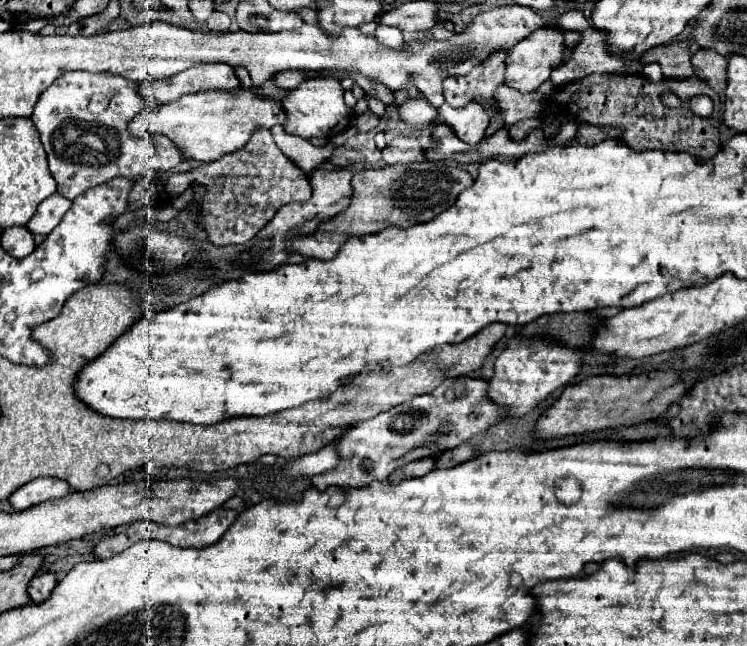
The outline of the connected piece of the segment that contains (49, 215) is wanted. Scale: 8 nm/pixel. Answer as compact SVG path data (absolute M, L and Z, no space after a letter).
M59 193L47 197L45 201L41 201L35 215L29 219L27 229L31 233L41 233L41 235L51 233L51 229L55 229L55 225L63 219L63 215L67 213L69 207L71 207L71 201L61 197Z

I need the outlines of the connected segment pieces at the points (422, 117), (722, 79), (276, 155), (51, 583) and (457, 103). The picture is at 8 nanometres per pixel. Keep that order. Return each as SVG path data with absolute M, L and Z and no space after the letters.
M423 97L407 99L403 105L397 105L395 109L397 109L399 119L401 119L405 125L413 127L413 129L421 129L421 127L425 127L425 125L431 125L433 119L435 119L435 115L437 115L437 111L435 111L435 109L429 105L429 101L423 99Z
M699 49L691 57L695 75L709 83L711 89L715 89L719 95L725 91L727 85L727 59L719 55L715 49Z
M257 129L251 135L251 139L245 143L245 149L239 149L237 153L229 153L229 157L221 157L221 161L213 161L213 163L193 169L191 179L207 187L207 193L201 199L201 209L203 209L203 227L209 233L209 241L213 245L245 243L251 237L255 237L275 217L281 205L295 203L295 201L307 201L311 197L307 173L303 173L297 165L293 165L283 155L283 151L275 145L269 129Z
M47 571L47 573L35 575L35 577L29 581L29 587L27 587L31 601L33 601L35 605L43 603L43 601L51 595L51 591L55 589L55 585L57 585L57 575L55 575L55 573Z
M497 49L485 61L477 63L465 77L447 77L443 81L443 95L451 107L463 107L471 99L491 99L493 91L505 79L507 49Z

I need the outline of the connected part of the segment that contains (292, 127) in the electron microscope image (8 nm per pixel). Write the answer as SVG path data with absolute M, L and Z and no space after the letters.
M319 75L315 81L303 81L297 89L289 91L283 99L283 109L287 113L287 119L283 123L287 133L299 135L303 139L311 137L333 137L341 131L345 131L351 125L353 109L345 105L343 101L343 87L333 77Z

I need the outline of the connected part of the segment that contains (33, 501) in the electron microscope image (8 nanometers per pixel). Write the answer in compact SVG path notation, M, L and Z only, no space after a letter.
M45 477L45 479L33 479L29 483L25 483L23 487L19 487L11 497L9 503L13 505L15 511L25 511L29 507L35 507L43 501L53 501L53 499L61 499L67 497L71 493L69 485L61 479L53 479L53 477Z

